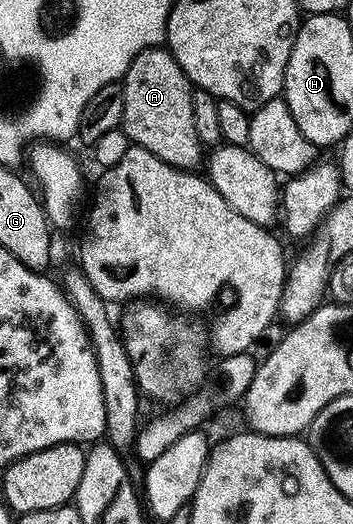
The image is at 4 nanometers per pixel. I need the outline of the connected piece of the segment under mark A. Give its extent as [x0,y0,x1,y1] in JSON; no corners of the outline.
[120,47,203,170]

